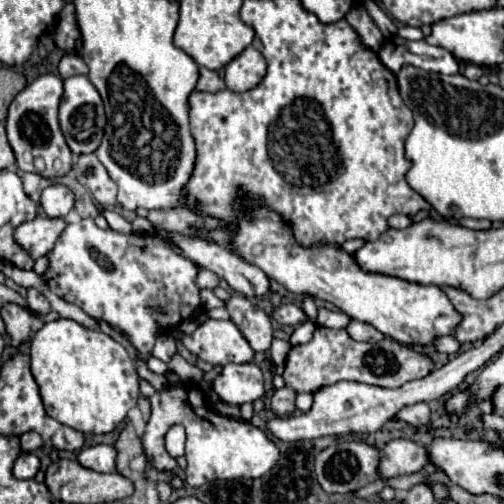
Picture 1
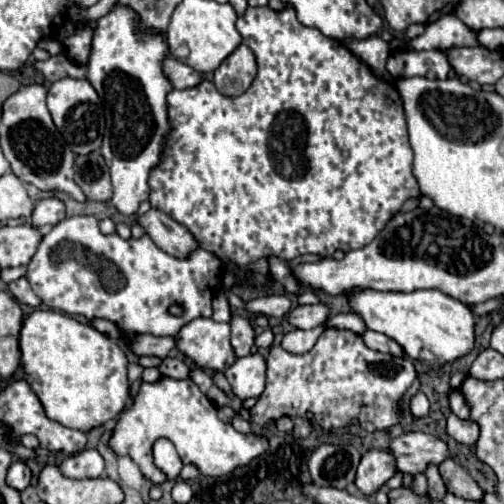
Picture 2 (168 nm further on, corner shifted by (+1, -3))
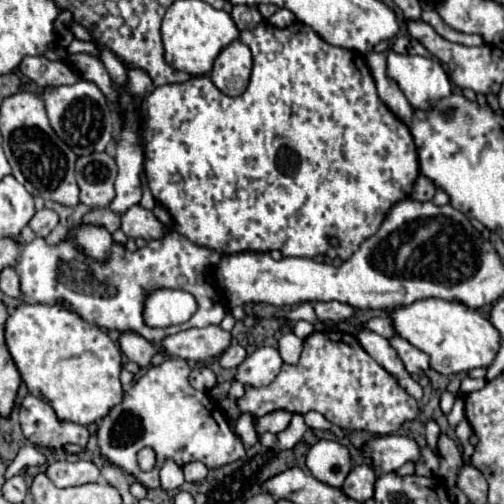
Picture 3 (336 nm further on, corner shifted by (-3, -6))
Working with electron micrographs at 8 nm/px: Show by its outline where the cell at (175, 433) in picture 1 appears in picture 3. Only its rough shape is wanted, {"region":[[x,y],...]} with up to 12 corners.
{"region":[[175,462],[161,468],[161,488],[179,490],[183,486],[183,470]]}

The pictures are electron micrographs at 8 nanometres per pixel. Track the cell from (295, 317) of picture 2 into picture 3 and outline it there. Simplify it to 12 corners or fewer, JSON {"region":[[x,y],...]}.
{"region":[[317,302],[319,320],[341,322],[355,316],[343,302]]}

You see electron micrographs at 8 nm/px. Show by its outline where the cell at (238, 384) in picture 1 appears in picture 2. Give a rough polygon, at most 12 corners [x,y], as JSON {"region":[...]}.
{"region":[[241,357],[225,371],[235,397],[259,397],[265,359]]}

